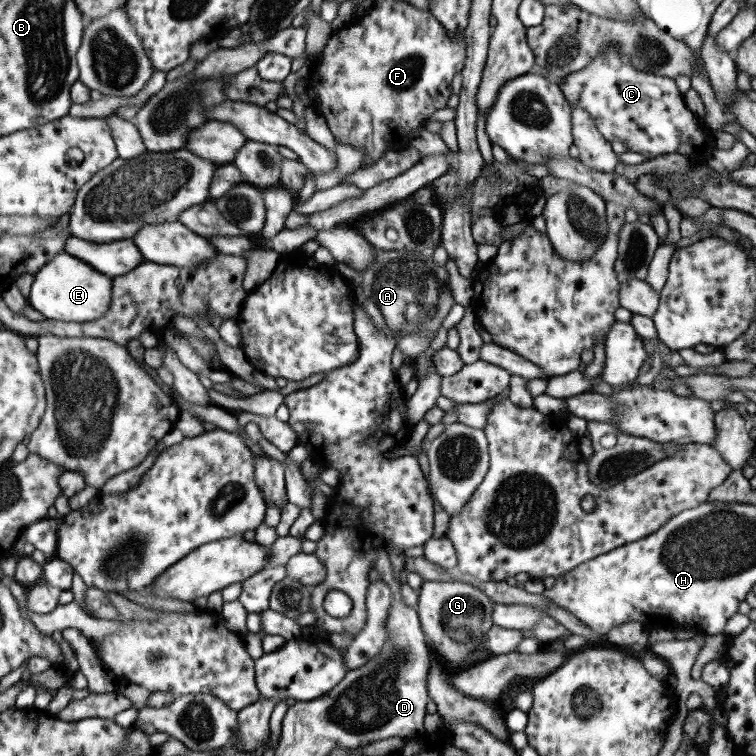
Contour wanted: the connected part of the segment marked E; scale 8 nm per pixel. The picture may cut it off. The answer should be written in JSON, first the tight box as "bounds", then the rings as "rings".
{"bounds":[25,252,111,322],"rings":[[[65,252],[55,254],[33,275],[25,299],[33,311],[41,312],[46,320],[63,322],[91,322],[104,315],[111,301],[111,278],[91,268],[82,260]]]}

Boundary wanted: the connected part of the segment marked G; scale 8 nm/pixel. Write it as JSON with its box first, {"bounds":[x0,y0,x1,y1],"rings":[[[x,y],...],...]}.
{"bounds":[415,579,493,666],"rings":[[[422,579],[415,608],[431,655],[437,656],[447,666],[471,658],[475,650],[481,649],[479,641],[492,625],[493,604],[483,592],[469,583]]]}

